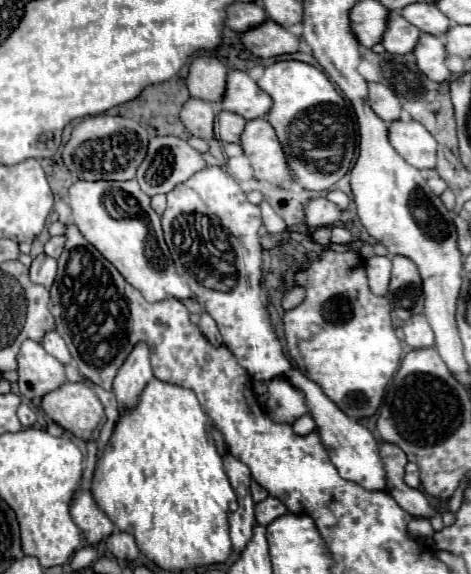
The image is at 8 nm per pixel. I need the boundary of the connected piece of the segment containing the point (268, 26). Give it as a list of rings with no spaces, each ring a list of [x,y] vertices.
[[[265,20],[263,24],[241,32],[239,38],[253,56],[261,58],[273,58],[285,52],[297,52],[297,38],[273,20]]]

